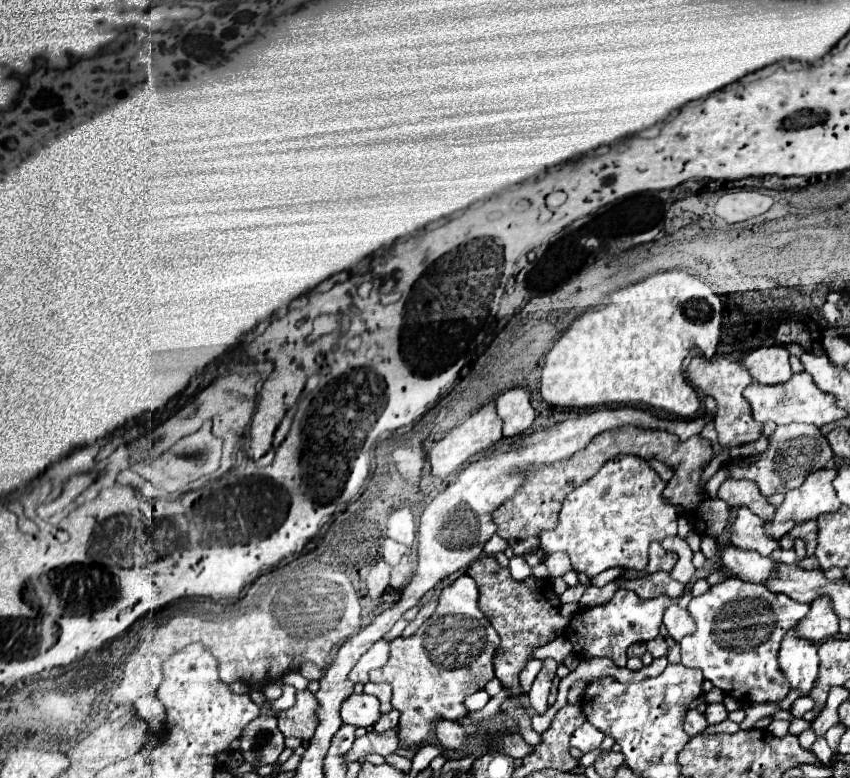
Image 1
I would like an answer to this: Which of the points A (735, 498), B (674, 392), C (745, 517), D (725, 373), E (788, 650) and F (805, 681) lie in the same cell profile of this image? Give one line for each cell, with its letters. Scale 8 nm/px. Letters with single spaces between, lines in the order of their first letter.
A
B
C
D
E F

